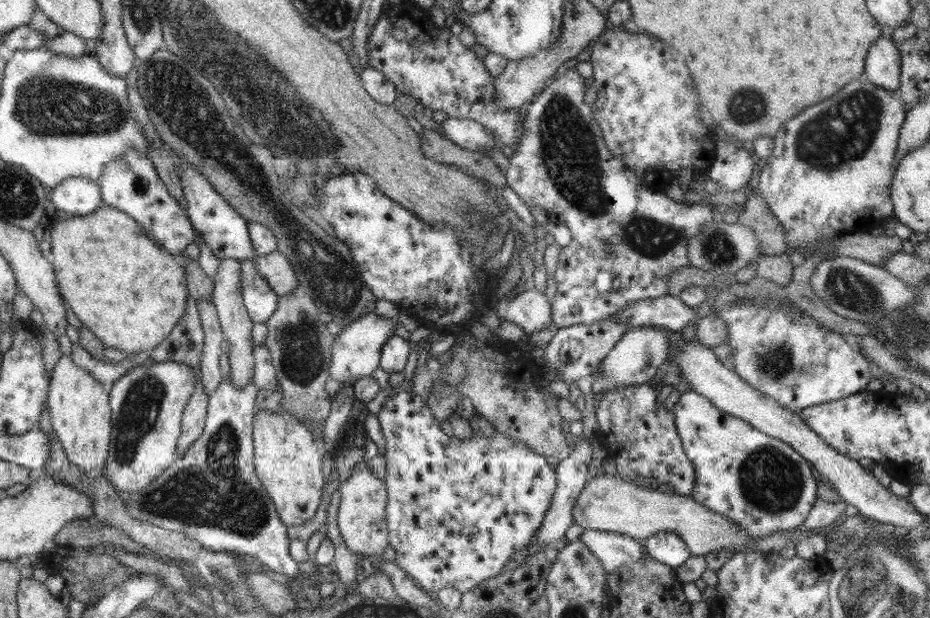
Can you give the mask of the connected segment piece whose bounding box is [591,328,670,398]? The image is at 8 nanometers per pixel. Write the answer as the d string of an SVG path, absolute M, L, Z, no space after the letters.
M631 328L616 346L601 360L601 371L592 379L591 392L600 397L603 392L615 386L644 384L655 378L658 368L668 360L668 335L670 332L660 328Z

